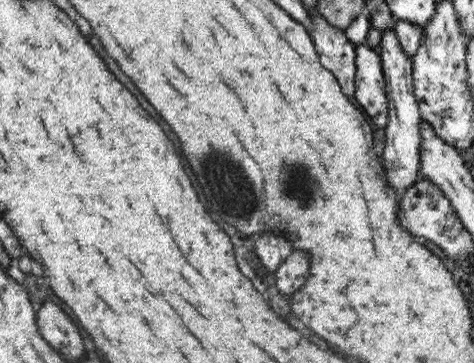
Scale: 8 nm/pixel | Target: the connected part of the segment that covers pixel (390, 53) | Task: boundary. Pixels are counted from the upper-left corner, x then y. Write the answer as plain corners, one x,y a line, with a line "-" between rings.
394,28
382,33
381,53
382,70
386,81
386,94
388,97
388,124
385,127
385,140
383,147
383,165
386,177
394,189
411,187
419,179
419,131
422,121
421,108
416,103
413,91
412,58
402,51
399,39
394,35

